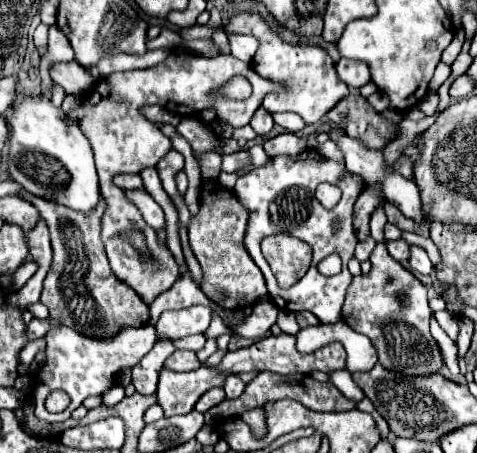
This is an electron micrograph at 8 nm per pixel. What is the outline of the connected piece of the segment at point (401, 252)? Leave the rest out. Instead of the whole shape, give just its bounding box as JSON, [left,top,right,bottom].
[387,238,409,262]

